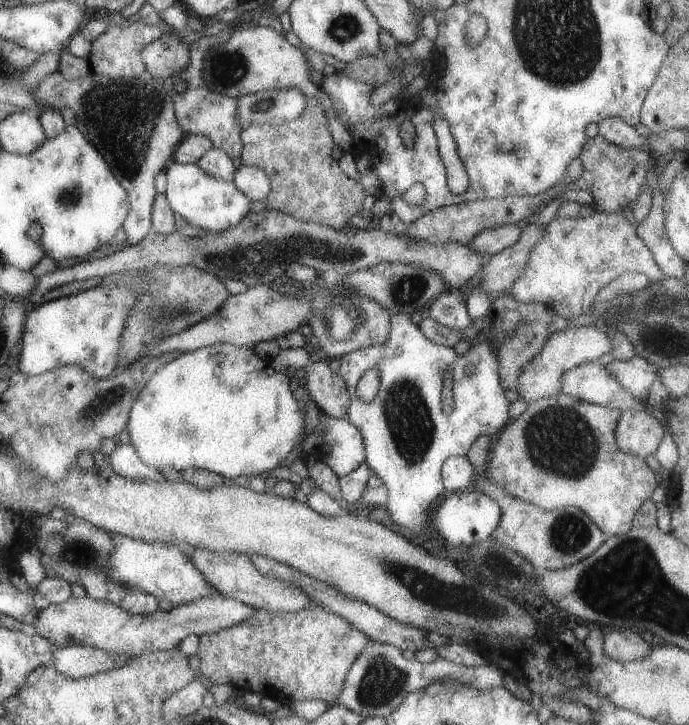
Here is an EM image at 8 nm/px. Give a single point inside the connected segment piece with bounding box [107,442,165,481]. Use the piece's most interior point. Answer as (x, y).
(124, 459)

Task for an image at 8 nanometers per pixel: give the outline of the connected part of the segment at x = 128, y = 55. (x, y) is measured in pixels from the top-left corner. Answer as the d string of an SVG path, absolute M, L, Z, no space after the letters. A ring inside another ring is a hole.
M141 20L127 27L109 26L94 42L92 42L89 64L91 73L109 76L114 79L130 79L141 76L145 70L140 56L142 48L161 36L159 26L147 26Z

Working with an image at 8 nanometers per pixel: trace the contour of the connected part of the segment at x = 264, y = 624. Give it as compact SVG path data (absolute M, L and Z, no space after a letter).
M315 605L298 612L267 612L255 609L252 616L242 620L230 628L204 634L198 646L197 677L209 686L231 685L233 688L256 692L263 697L278 700L287 706L292 700L324 700L329 705L335 704L350 668L356 663L358 654L366 648L366 644L374 642L354 628L348 620L333 614L326 608Z

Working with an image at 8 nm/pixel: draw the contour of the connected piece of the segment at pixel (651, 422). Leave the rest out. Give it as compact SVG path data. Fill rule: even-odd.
M650 409L622 411L615 429L615 442L625 454L646 459L654 455L667 429L652 416Z

